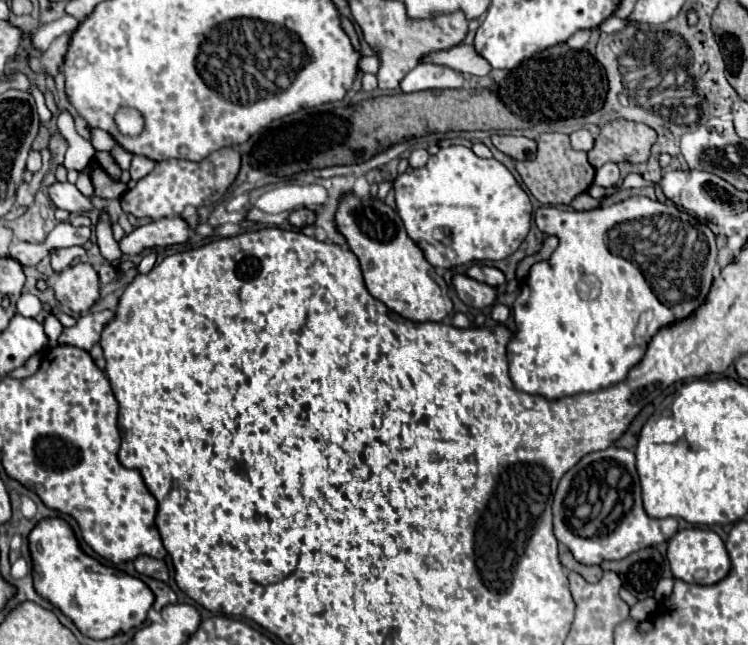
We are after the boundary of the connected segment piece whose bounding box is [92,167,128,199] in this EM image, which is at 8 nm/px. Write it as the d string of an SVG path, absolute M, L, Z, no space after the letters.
M100 167L94 169L92 183L94 183L94 191L100 199L120 199L124 195L124 191L128 189L124 183L112 181Z

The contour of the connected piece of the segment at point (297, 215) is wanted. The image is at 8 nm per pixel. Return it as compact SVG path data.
M296 209L296 211L292 211L290 213L290 217L288 217L288 221L294 225L294 227L306 227L306 225L314 225L314 221L316 221L316 213L314 211L310 211L310 209Z

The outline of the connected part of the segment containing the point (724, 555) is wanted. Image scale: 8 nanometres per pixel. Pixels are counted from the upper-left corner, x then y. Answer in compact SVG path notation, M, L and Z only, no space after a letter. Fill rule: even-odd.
M698 527L682 529L670 539L668 561L670 561L672 573L676 579L682 579L682 581L694 583L694 585L714 585L720 579L724 579L732 567L732 563L728 559L728 551L726 551L720 535L716 535L710 529L698 529Z

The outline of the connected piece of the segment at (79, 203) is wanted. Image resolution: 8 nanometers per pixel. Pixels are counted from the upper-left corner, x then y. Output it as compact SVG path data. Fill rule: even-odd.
M52 183L48 187L48 197L58 209L66 209L70 213L86 213L92 209L90 199L84 197L72 183Z

